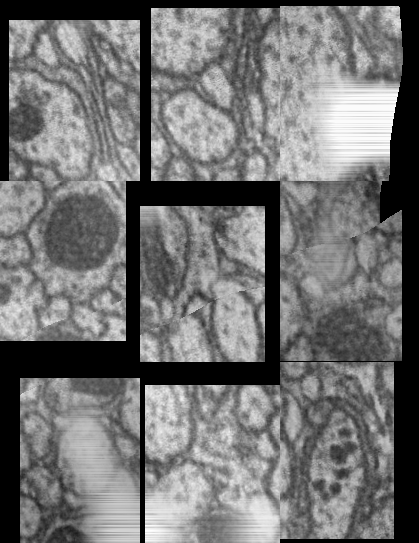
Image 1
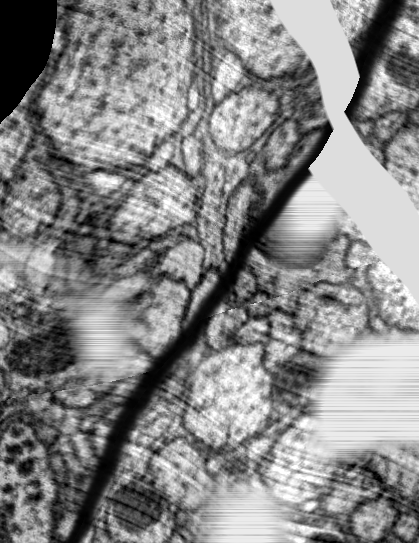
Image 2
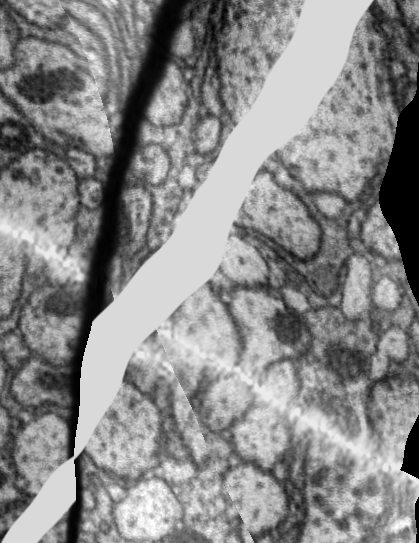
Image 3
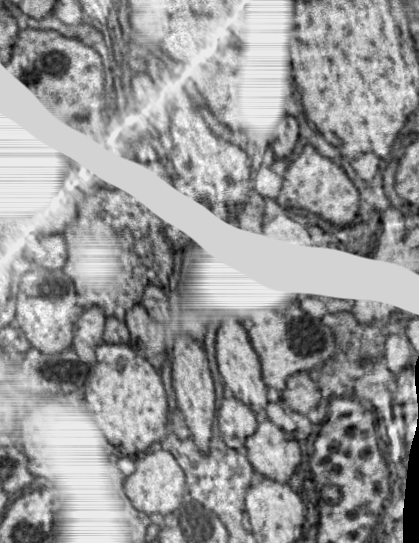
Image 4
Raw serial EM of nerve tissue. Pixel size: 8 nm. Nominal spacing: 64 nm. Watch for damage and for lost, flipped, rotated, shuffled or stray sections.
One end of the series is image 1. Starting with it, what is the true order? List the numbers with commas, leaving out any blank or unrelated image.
1, 2, 3, 4

